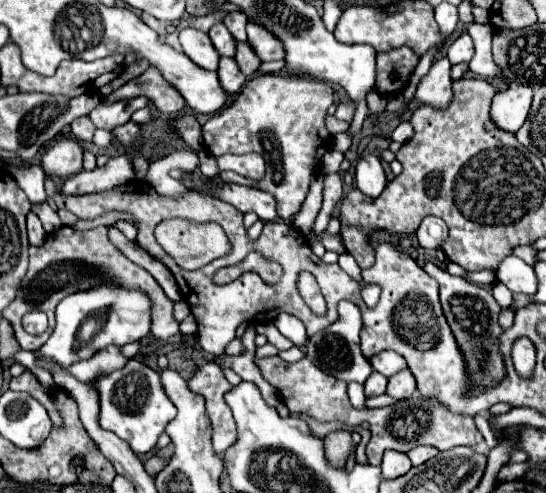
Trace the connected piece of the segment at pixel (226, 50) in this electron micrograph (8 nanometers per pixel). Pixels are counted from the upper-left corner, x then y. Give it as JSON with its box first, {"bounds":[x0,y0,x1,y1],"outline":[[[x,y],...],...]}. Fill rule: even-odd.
{"bounds":[208,24,236,56],"outline":[[[214,24],[208,32],[214,48],[218,50],[220,56],[234,56],[236,52],[236,40],[230,36],[230,32],[224,28],[224,24]]]}

